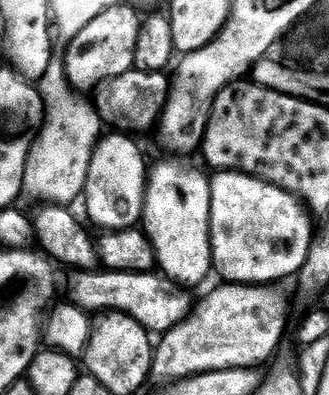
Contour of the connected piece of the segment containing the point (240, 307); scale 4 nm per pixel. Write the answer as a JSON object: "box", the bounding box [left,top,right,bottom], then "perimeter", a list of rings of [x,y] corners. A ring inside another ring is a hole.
{"box":[155,282,281,378],"perimeter":[[[228,282],[220,286],[222,288],[207,293],[198,304],[196,301],[189,315],[160,337],[161,345],[158,343],[155,348],[160,373],[191,378],[200,368],[210,368],[213,374],[225,374],[261,364],[278,351],[281,324],[276,316],[281,312],[280,287]],[[257,312],[266,316],[266,320],[257,321]]]}

